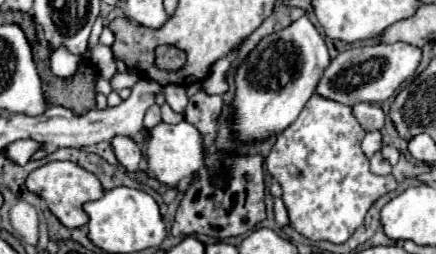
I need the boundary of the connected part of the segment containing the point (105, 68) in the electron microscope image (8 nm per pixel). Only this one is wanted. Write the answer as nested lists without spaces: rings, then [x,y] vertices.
[[[98,16],[90,40],[88,40],[88,50],[90,50],[90,60],[94,62],[94,66],[98,68],[100,76],[106,80],[112,80],[112,76],[116,74],[116,64],[114,64],[114,54],[108,46],[100,44],[100,32],[102,32],[102,16]]]

